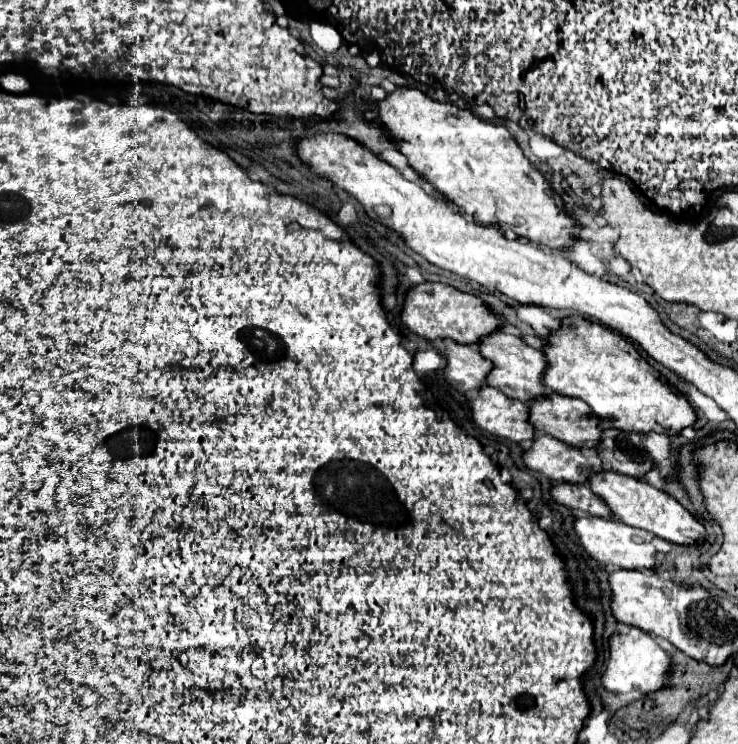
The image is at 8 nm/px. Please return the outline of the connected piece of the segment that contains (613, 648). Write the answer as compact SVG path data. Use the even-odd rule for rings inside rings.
M630 626L628 634L612 634L608 644L610 644L610 660L608 660L608 670L602 676L602 686L608 692L624 694L624 692L640 690L642 694L650 694L670 684L668 678L670 656L648 632Z

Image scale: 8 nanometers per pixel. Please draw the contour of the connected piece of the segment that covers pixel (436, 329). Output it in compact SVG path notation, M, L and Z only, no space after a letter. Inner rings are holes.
M422 282L418 286L412 286L404 298L400 322L410 332L426 340L450 338L456 344L476 344L482 336L498 330L498 326L502 324L502 320L492 316L492 312L486 308L486 304L480 298L440 282Z

